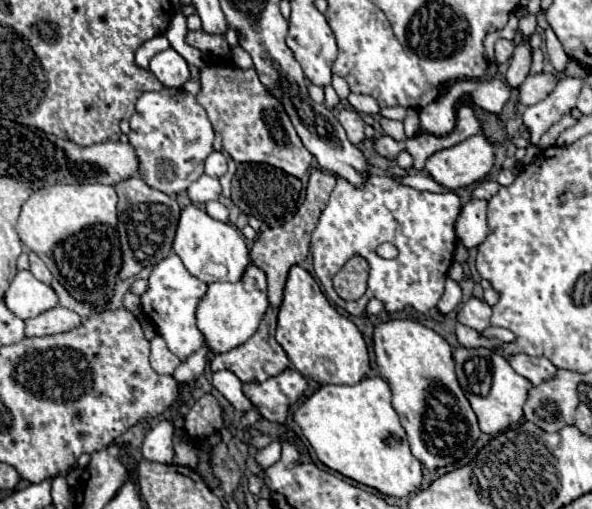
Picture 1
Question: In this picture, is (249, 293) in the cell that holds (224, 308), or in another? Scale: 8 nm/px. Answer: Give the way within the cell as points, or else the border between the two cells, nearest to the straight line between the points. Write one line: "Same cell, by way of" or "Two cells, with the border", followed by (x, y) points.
Same cell, by way of (242, 311)

